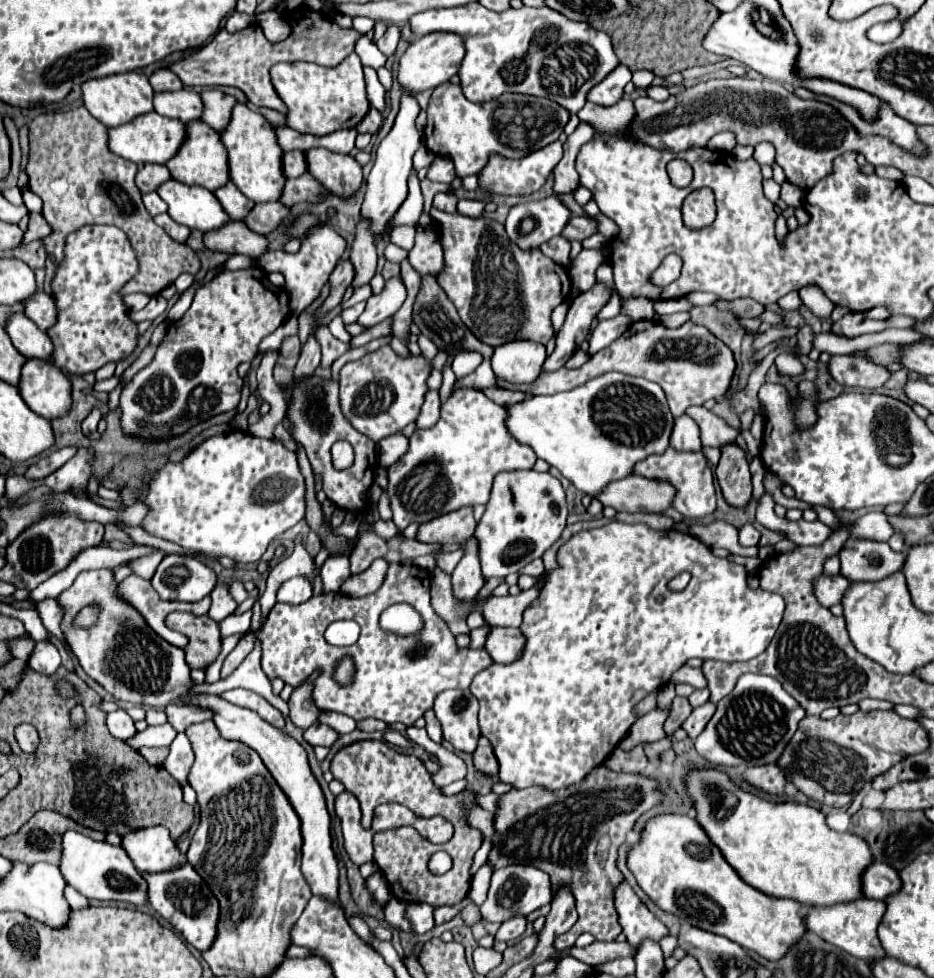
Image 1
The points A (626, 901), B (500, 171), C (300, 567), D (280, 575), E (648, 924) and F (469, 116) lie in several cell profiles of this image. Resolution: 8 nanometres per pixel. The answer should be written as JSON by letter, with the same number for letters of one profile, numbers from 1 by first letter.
{"A":1,"B":2,"C":3,"D":3,"E":1,"F":4}

